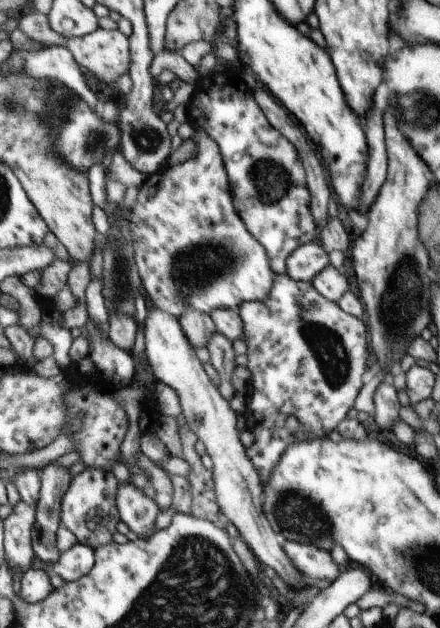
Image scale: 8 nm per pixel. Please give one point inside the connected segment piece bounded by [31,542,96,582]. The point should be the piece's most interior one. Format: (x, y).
(77, 562)

